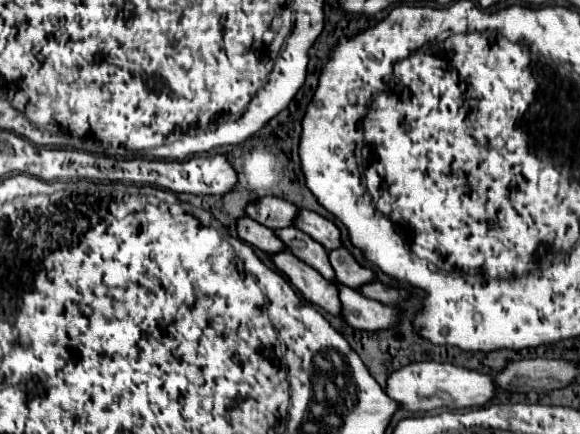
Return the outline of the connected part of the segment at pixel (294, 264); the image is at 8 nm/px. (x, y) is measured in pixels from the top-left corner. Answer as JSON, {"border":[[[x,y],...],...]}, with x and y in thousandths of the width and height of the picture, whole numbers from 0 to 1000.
{"border":[[[479,578],[466,588],[469,606],[500,643],[500,652],[524,680],[528,694],[552,703],[572,726],[586,726],[586,689],[583,666],[572,647],[562,647],[548,624],[541,624],[534,611],[521,606],[503,583]]]}

